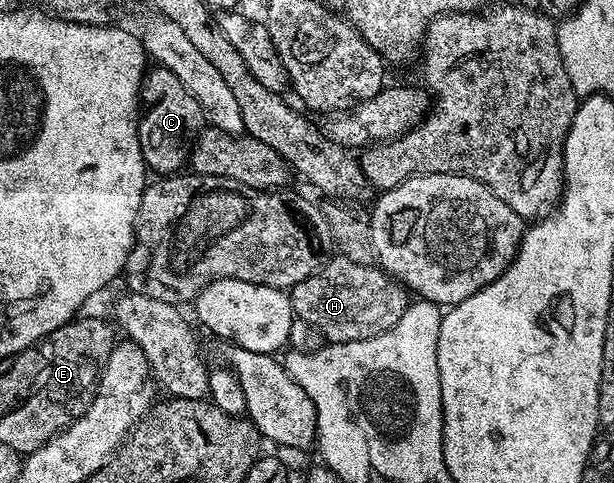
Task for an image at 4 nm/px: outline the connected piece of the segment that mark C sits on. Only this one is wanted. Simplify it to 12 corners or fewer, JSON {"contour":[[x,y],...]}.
{"contour":[[148,69],[143,158],[159,176],[188,165],[203,106],[173,72]]}

